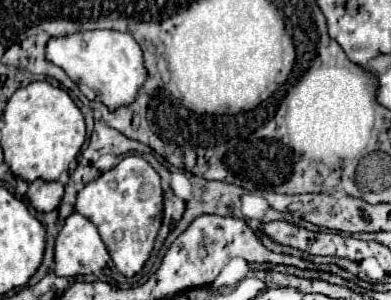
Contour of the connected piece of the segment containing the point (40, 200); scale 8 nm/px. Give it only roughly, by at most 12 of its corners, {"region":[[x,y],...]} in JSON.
{"region":[[59,181],[29,183],[29,203],[43,213],[59,207]]}

